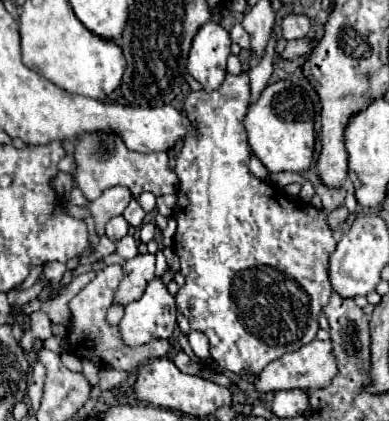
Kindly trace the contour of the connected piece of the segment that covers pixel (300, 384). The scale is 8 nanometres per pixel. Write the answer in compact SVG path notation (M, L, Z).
M313 340L311 344L299 348L297 352L285 354L279 360L273 360L271 364L267 364L263 368L263 372L255 378L255 390L261 394L267 392L279 392L279 390L315 390L315 388L327 388L333 380L333 376L337 374L337 364L335 358L331 356L331 342L321 342L321 340Z

